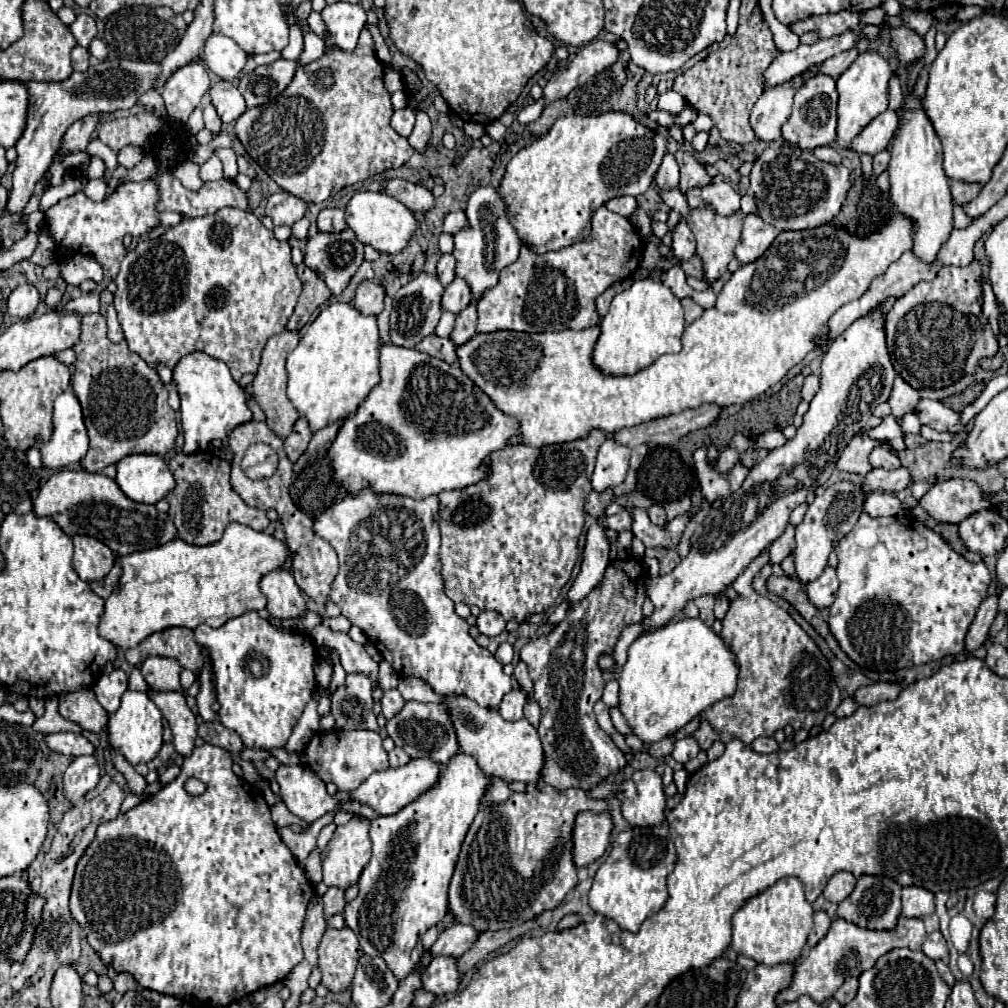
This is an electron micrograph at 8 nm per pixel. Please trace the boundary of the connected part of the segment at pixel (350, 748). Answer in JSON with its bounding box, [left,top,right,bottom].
[300,730,388,792]

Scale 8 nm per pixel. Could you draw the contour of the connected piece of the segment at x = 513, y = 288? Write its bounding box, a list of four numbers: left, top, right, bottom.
[476,206,642,332]

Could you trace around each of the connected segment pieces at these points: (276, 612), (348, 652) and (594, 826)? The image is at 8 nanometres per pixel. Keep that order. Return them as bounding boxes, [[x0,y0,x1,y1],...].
[[260,570,308,620],[310,624,378,684],[572,812,612,868]]

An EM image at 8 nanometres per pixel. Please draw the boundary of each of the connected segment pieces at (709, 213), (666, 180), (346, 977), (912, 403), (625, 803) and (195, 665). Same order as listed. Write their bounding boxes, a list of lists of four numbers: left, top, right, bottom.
[[684,208,744,282],[656,152,680,190],[318,928,362,992],[888,376,920,422],[590,770,664,826],[125,628,204,676]]

